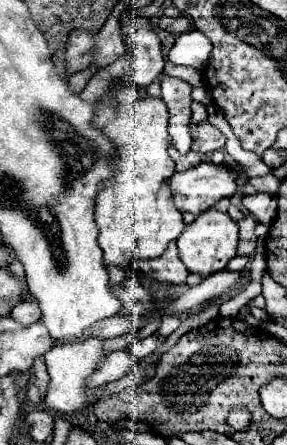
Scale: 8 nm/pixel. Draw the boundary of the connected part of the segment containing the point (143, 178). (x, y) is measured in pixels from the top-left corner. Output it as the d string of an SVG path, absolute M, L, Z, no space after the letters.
M127 83L127 87L123 91L117 91L115 95L113 93L103 95L99 101L95 127L103 129L103 133L107 133L111 141L119 147L119 159L115 159L113 163L115 179L111 179L111 183L105 181L95 199L95 223L99 227L99 247L103 249L105 267L129 269L135 267L139 261L157 259L165 253L169 243L177 239L185 229L183 217L175 209L171 191L165 185L165 181L175 173L175 163L167 153L167 145L171 141L167 133L167 119L169 119L167 105L161 99L137 97L133 83Z

